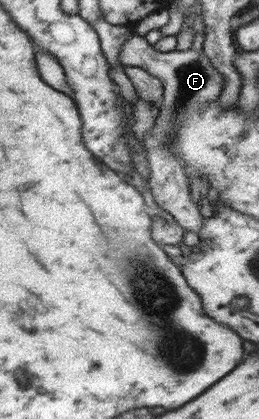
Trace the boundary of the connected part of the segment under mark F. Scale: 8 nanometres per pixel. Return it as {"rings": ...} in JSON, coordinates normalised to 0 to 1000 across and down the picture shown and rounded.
{"rings":[[[502,84],[471,105],[463,119],[463,148],[479,158],[533,158],[556,169],[571,169],[587,181],[614,186],[629,196],[629,234],[618,255],[618,270],[602,284],[598,298],[556,320],[560,356],[571,360],[568,382],[579,399],[575,449],[587,456],[587,468],[610,492],[610,499],[633,499],[664,511],[680,530],[707,549],[741,549],[768,558],[784,537],[784,518],[772,511],[757,484],[741,480],[741,458],[734,442],[734,422],[714,411],[707,387],[653,363],[653,353],[668,346],[668,329],[683,322],[672,310],[687,310],[695,298],[714,294],[718,282],[737,279],[757,255],[807,246],[834,243],[846,232],[849,215],[861,210],[869,191],[861,177],[846,174],[822,158],[815,146],[795,134],[792,124],[764,119],[718,119],[718,124],[614,124],[591,110],[579,110],[564,93],[544,84]]]}

